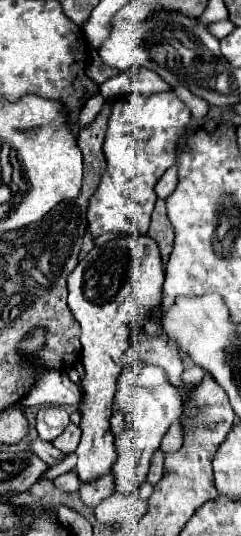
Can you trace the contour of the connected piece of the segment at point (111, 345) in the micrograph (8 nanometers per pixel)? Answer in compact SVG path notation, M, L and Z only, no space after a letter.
M128 236L92 248L68 276L68 306L82 326L80 362L86 372L82 378L82 404L78 406L82 438L76 448L76 474L82 482L108 474L116 460L110 414L122 372L120 356L130 346L130 322L136 320L144 326L150 320L150 312L160 306L162 284L164 266L158 244L150 236Z

